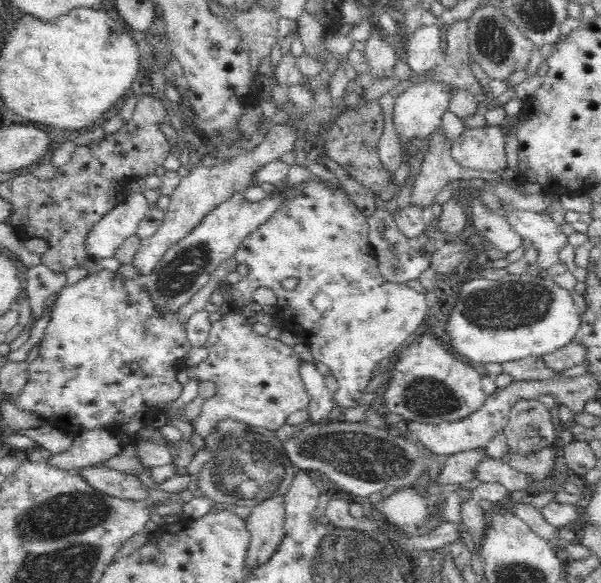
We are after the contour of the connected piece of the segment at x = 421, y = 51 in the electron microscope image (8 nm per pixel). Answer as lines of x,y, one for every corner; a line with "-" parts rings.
439,23
420,25
406,43
406,63
416,74
428,72
443,59
444,36

